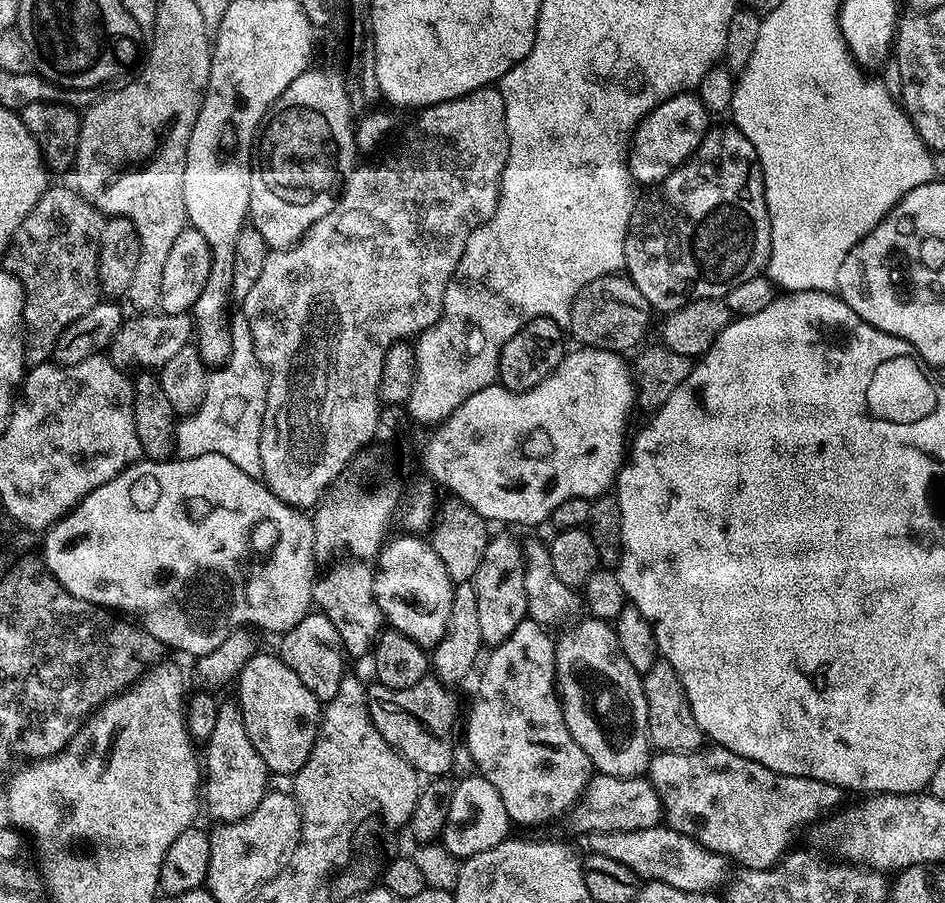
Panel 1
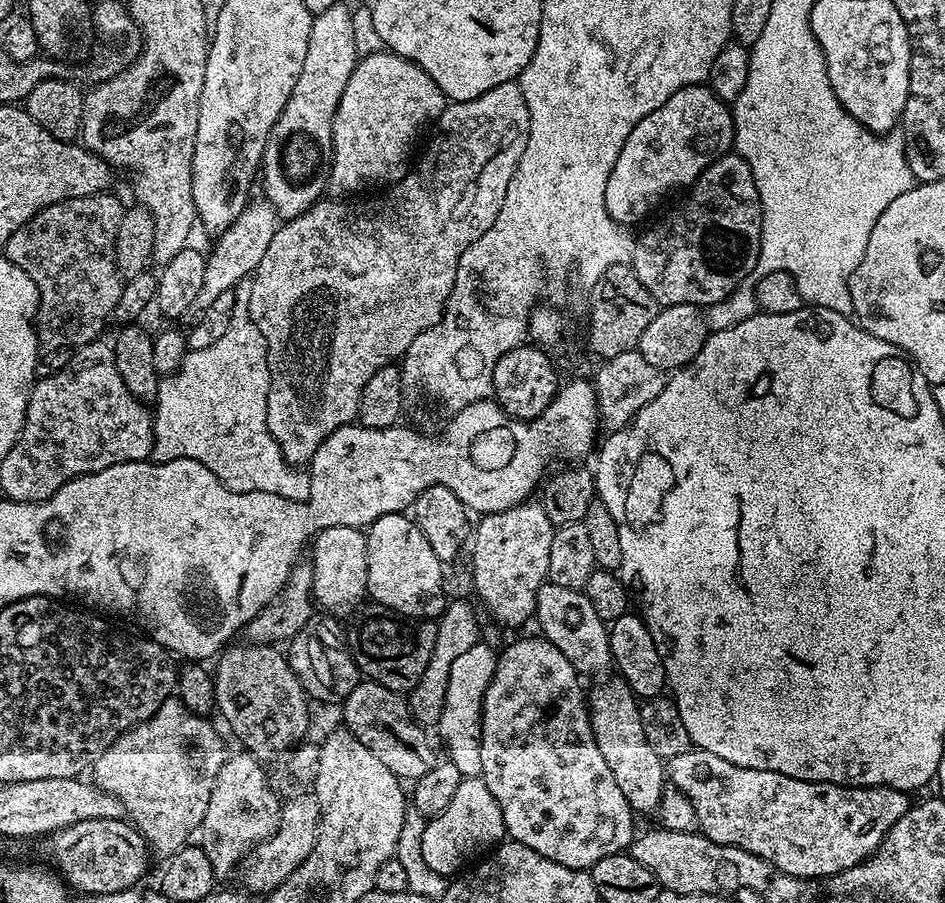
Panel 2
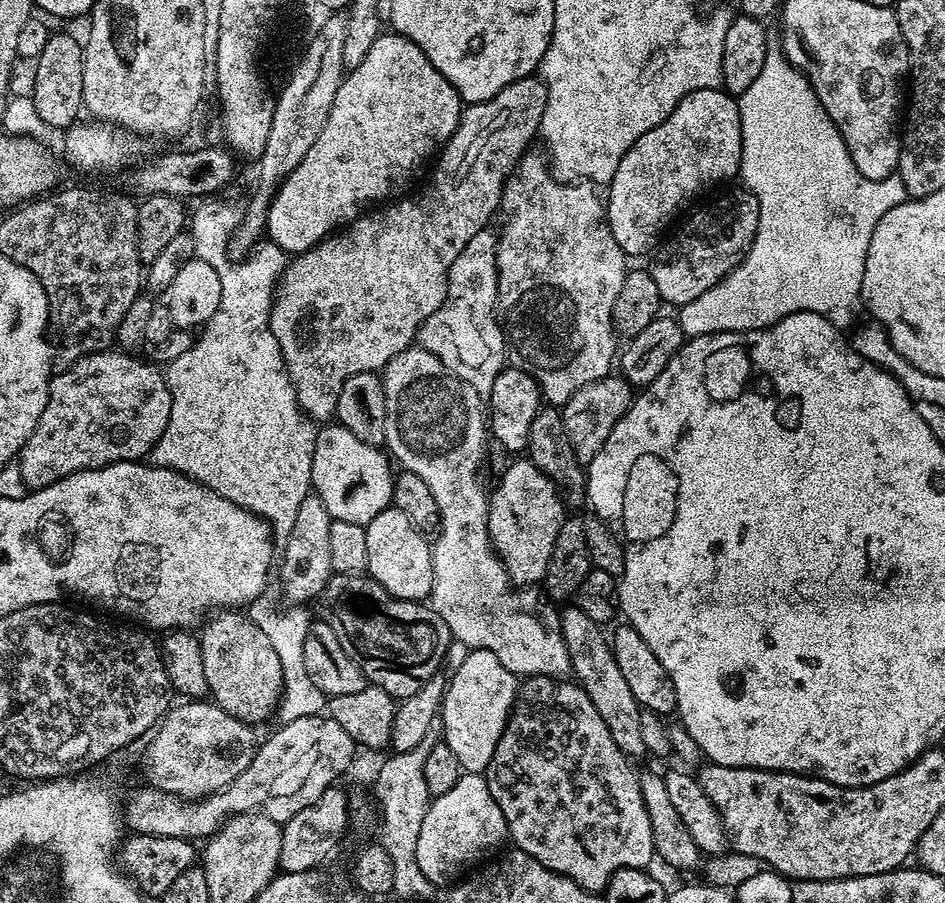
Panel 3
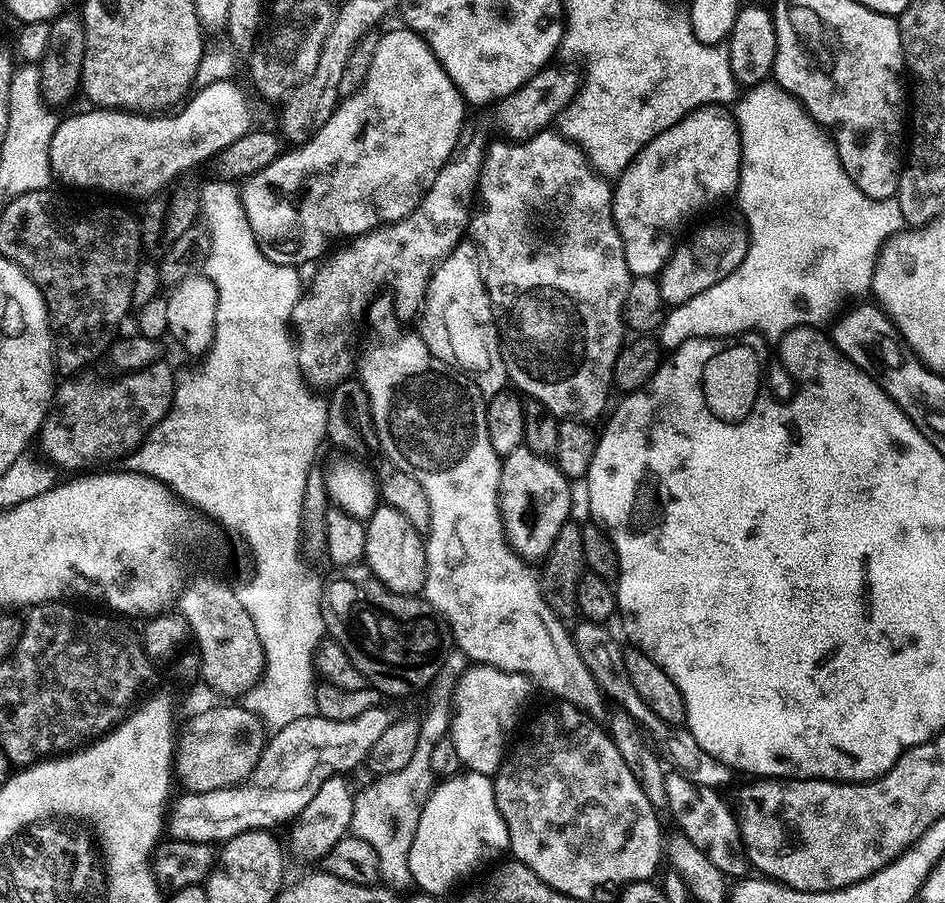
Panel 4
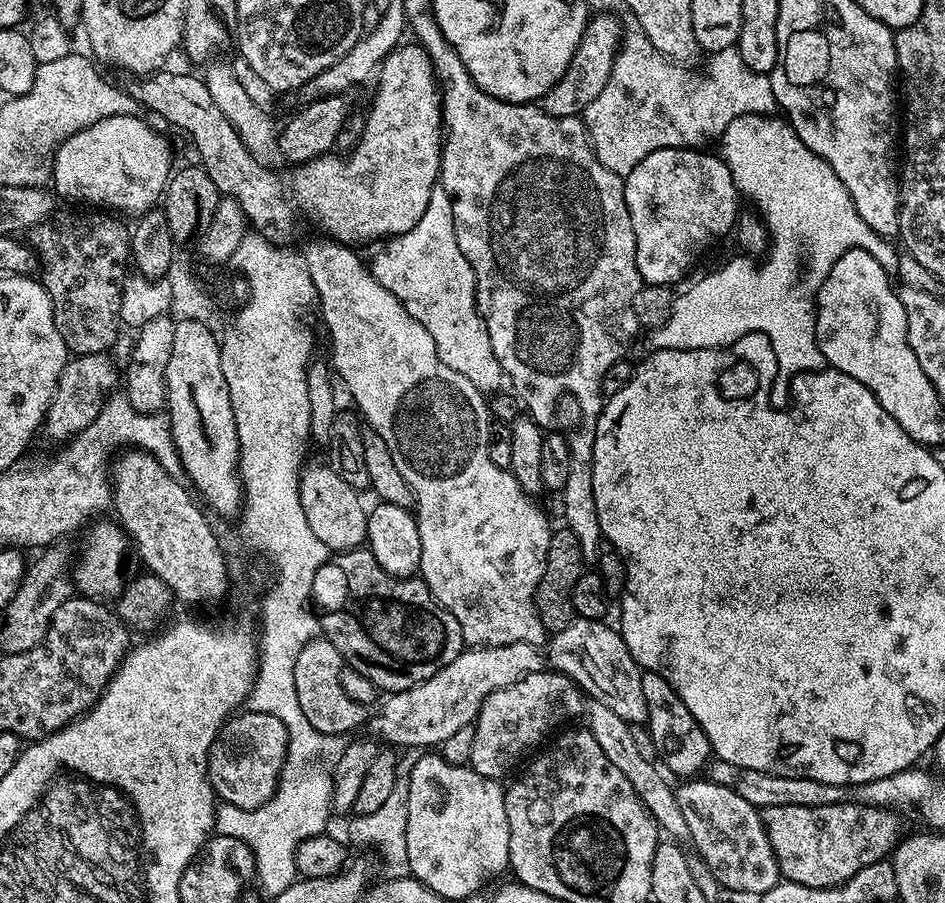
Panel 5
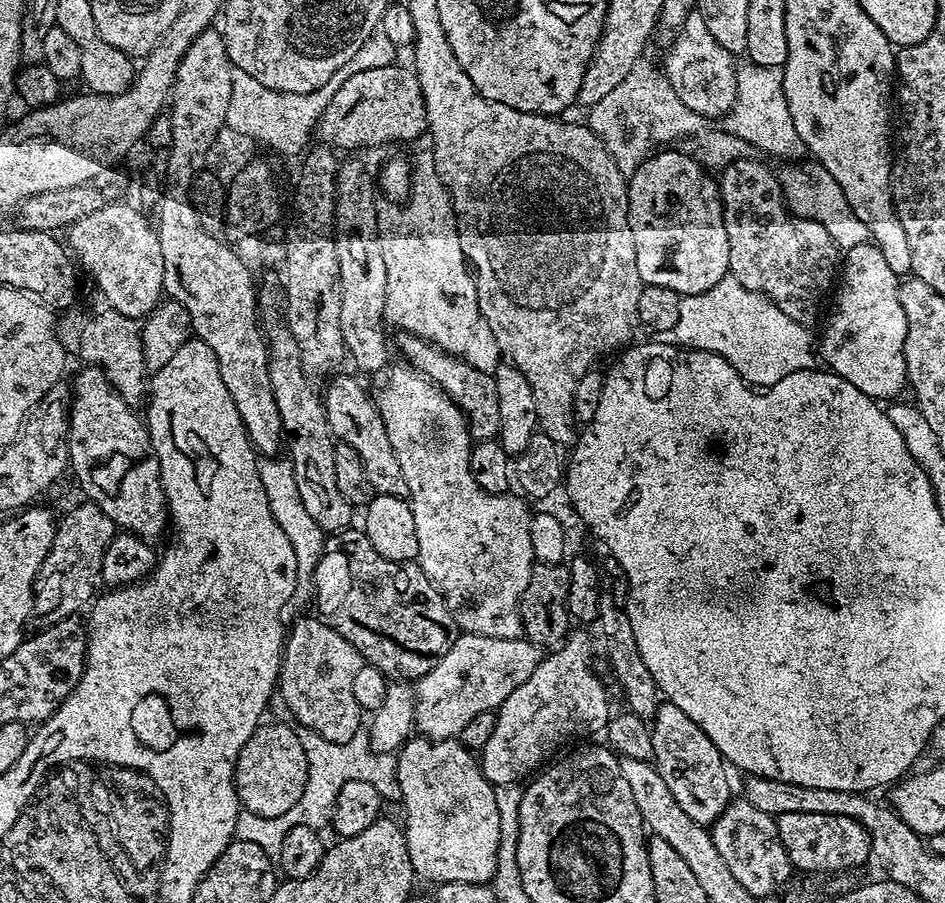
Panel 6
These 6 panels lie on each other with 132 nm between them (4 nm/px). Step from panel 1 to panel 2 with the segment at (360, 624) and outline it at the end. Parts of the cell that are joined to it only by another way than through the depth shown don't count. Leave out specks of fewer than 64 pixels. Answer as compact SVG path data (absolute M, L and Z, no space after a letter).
M330 526L317 532L310 544L312 557L310 563L313 570L312 594L317 605L325 608L325 613L341 618L347 612L352 612L368 596L368 537L359 528L350 526Z

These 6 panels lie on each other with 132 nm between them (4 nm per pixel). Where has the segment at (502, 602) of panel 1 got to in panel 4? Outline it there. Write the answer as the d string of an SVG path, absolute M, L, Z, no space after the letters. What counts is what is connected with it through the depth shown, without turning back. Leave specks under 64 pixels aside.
M521 446L509 456L503 457L500 466L500 517L504 523L504 533L508 542L520 556L530 562L543 561L548 555L550 546L554 546L554 538L558 538L558 530L569 523L572 512L572 488L568 477L560 473L560 468L547 455L535 452L530 447Z

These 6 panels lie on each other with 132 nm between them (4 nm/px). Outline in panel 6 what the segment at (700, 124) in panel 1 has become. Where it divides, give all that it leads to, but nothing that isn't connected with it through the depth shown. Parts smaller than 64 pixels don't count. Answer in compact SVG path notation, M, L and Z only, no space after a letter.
M679 150L657 151L631 173L627 181L628 221L634 234L634 254L641 285L666 286L666 290L674 290L686 297L718 286L718 282L729 275L730 242L726 238L720 190L717 181L708 176L711 176L709 169Z

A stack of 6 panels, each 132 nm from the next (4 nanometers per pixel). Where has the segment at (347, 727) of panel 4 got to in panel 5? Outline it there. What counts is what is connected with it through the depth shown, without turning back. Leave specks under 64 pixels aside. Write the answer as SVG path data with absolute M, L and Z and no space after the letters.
M514 642L493 648L469 647L460 652L454 662L442 666L438 674L404 692L391 693L385 699L388 701L379 705L380 713L372 720L371 735L381 741L384 739L388 743L385 745L395 746L400 750L428 750L431 749L428 748L431 744L432 747L439 746L461 726L475 721L488 695L518 682L523 676L545 671L546 664L540 657L540 651L537 645L526 642Z

